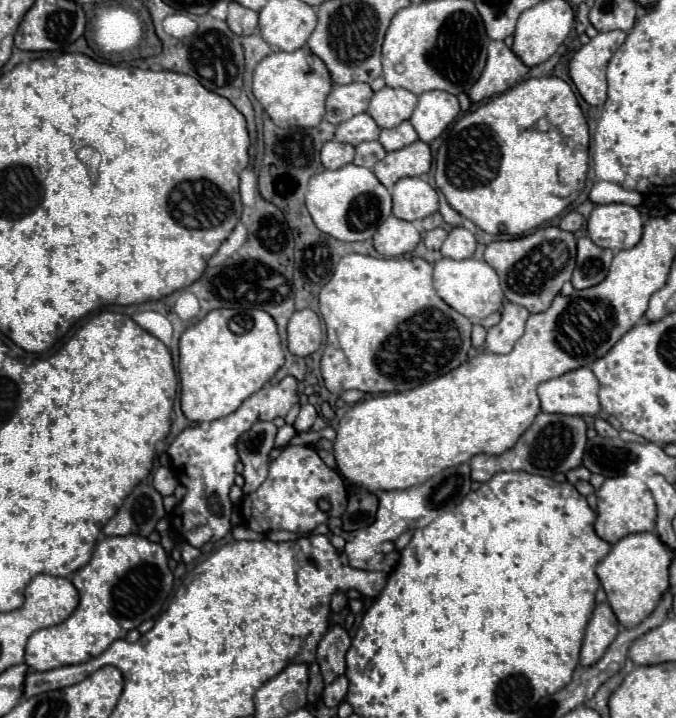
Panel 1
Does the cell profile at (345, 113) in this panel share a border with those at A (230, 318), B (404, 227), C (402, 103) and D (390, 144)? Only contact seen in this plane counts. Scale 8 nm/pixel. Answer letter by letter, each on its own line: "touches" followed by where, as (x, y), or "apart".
A: apart
B: apart
C: touches (369, 101)
D: apart

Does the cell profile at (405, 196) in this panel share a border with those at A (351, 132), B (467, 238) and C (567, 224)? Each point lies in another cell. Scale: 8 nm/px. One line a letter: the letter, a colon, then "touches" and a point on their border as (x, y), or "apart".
A: apart
B: apart
C: apart

